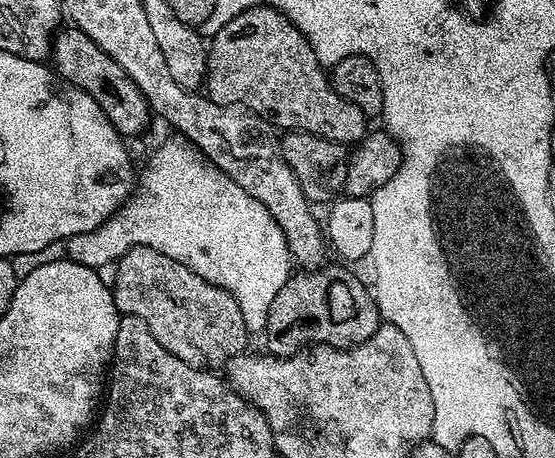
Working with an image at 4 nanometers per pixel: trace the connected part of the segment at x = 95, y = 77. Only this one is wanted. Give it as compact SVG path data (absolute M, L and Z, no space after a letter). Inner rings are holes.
M67 26L56 32L51 41L49 60L55 75L89 94L89 98L93 98L93 102L105 110L105 118L109 118L120 137L128 138L145 131L147 123L153 120L153 113L147 107L147 99L145 94L141 94L137 82L133 82L133 78L129 78L129 74L125 74L125 70L121 70L121 66L117 66L117 62L113 62L105 50L101 50L101 46L97 46L97 42L93 42L93 38L79 28Z

